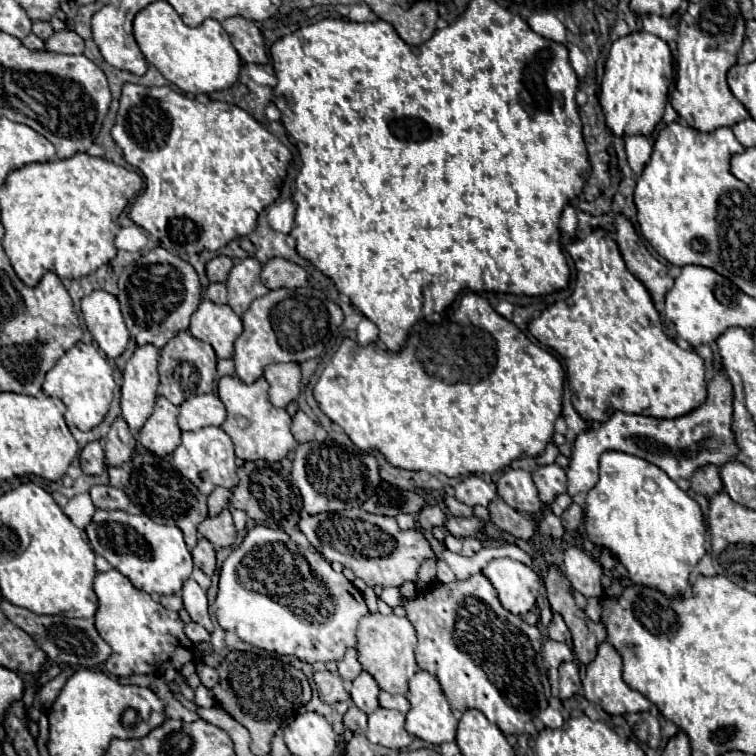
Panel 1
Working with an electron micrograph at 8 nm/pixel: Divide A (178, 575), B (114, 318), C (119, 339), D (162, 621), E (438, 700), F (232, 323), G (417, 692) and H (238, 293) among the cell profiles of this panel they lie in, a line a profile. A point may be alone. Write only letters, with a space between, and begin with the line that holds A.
A
B C
D
E G
F
H

